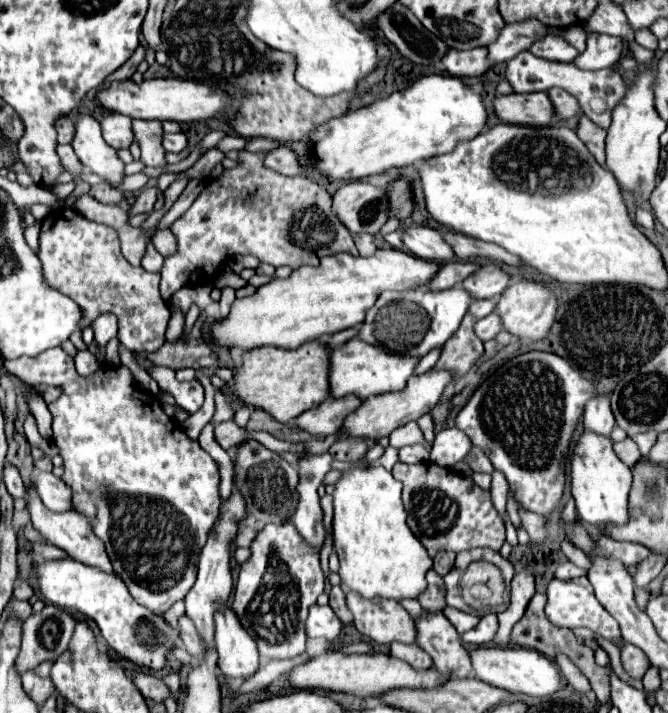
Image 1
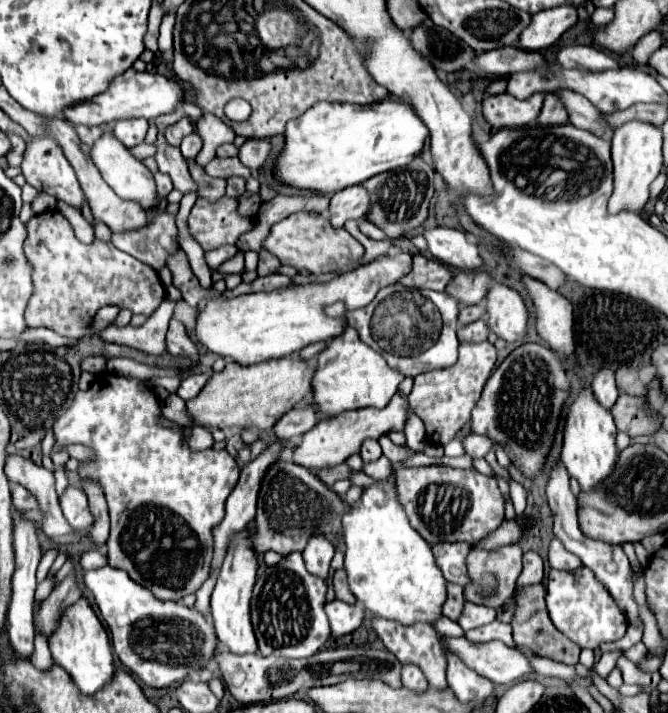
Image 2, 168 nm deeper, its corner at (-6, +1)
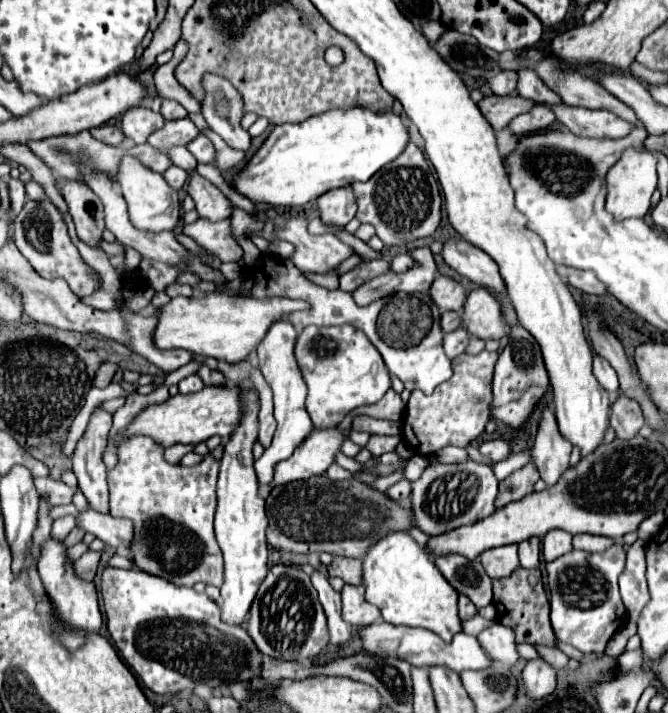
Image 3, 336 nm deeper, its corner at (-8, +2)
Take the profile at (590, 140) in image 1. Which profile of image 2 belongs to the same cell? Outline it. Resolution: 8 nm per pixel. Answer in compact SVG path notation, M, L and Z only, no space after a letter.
M556 89L554 95L562 101L564 109L568 111L568 121L574 127L598 133L600 137L604 135L606 125L600 117L600 111L584 95L580 95L576 91L568 91L568 89Z

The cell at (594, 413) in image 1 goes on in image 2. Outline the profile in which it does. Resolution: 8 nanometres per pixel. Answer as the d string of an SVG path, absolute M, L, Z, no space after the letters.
M600 369L592 379L592 391L594 391L598 403L602 403L606 409L610 409L618 397L618 389L614 383L614 371Z

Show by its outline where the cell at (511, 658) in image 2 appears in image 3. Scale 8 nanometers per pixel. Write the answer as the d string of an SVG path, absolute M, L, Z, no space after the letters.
M382 622L382 624L364 626L360 630L360 638L362 638L362 646L366 652L376 654L376 656L398 656L402 660L408 660L412 666L420 666L420 668L448 666L454 672L462 672L462 670L484 670L494 664L488 658L488 654L484 654L484 648L480 646L480 642L474 636L468 636L464 632L458 632L452 638L452 642L446 644L442 638L438 638L434 632L430 632L426 628L394 626L394 624Z

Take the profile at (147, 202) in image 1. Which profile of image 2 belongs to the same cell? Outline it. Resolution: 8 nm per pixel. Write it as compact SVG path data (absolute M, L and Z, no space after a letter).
M156 173L156 185L158 185L158 195L166 197L172 191L172 179L166 173Z

